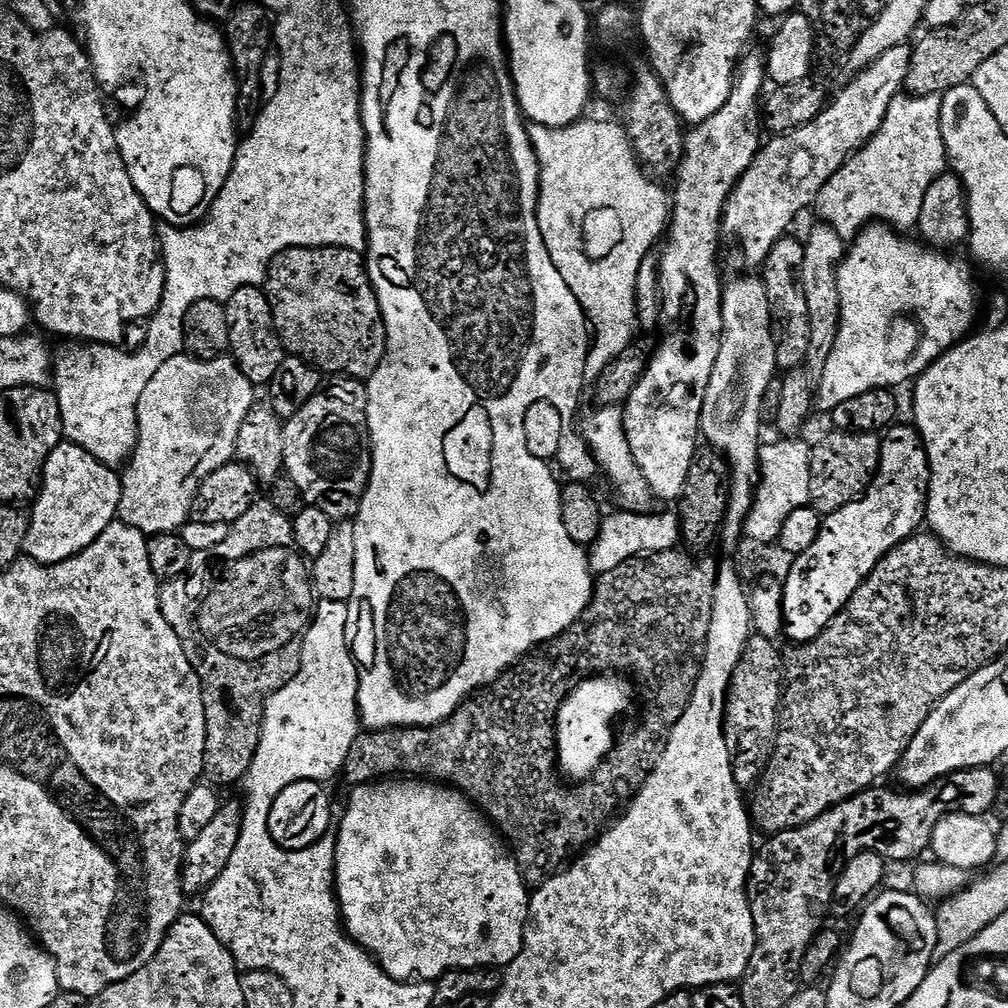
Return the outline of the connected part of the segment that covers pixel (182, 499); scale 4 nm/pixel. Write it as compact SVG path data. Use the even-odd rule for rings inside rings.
M181 354L167 360L158 374L150 378L138 402L136 449L122 472L119 519L149 538L182 529L190 520L192 499L201 482L236 456L238 430L242 430L246 414L257 403L256 392L231 355L202 360L198 356Z

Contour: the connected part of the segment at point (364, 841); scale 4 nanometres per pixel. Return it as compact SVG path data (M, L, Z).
M398 778L395 780L383 780L375 782L364 782L364 785L356 787L346 806L346 810L342 816L342 820L338 822L336 831L338 834L335 835L336 850L335 850L335 880L336 880L336 897L340 904L341 921L345 926L345 931L353 940L356 941L360 947L367 950L368 954L372 956L374 960L380 965L388 976L395 978L401 982L434 982L440 979L448 972L455 970L459 971L473 971L482 970L487 968L486 966L498 966L498 968L507 967L512 963L514 958L521 952L521 946L524 944L524 930L528 923L528 912L531 904L530 890L529 887L522 880L522 876L518 870L518 864L514 860L514 855L511 851L505 852L504 844L505 841L499 836L499 833L495 830L495 827L489 822L489 819L484 814L475 808L477 805L465 794L457 789L441 785L436 782L415 780L412 778Z

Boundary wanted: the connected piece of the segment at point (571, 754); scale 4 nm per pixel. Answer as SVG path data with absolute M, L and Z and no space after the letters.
M602 674L597 682L585 684L568 701L560 719L560 744L564 744L564 768L572 772L569 781L592 780L617 743L618 732L612 725L612 717L618 712L625 717L632 707L633 685L627 679L612 674Z

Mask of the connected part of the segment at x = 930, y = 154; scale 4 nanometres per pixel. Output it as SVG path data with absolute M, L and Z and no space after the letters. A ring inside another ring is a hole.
M896 96L872 139L821 188L814 205L818 218L845 238L855 237L873 222L915 225L922 214L926 192L936 177L946 172L949 163L940 125L941 107L940 96Z

